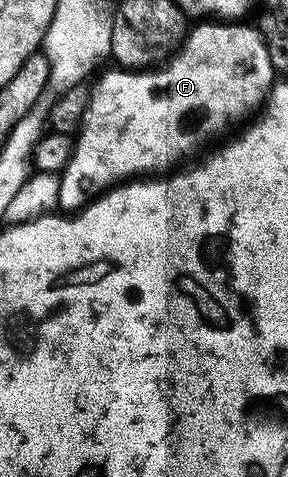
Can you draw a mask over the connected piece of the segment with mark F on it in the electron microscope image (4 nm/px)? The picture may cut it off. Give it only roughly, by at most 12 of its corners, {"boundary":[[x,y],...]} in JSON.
{"boundary":[[201,22],[91,83],[60,174],[79,212],[167,171],[272,88],[255,25]]}

